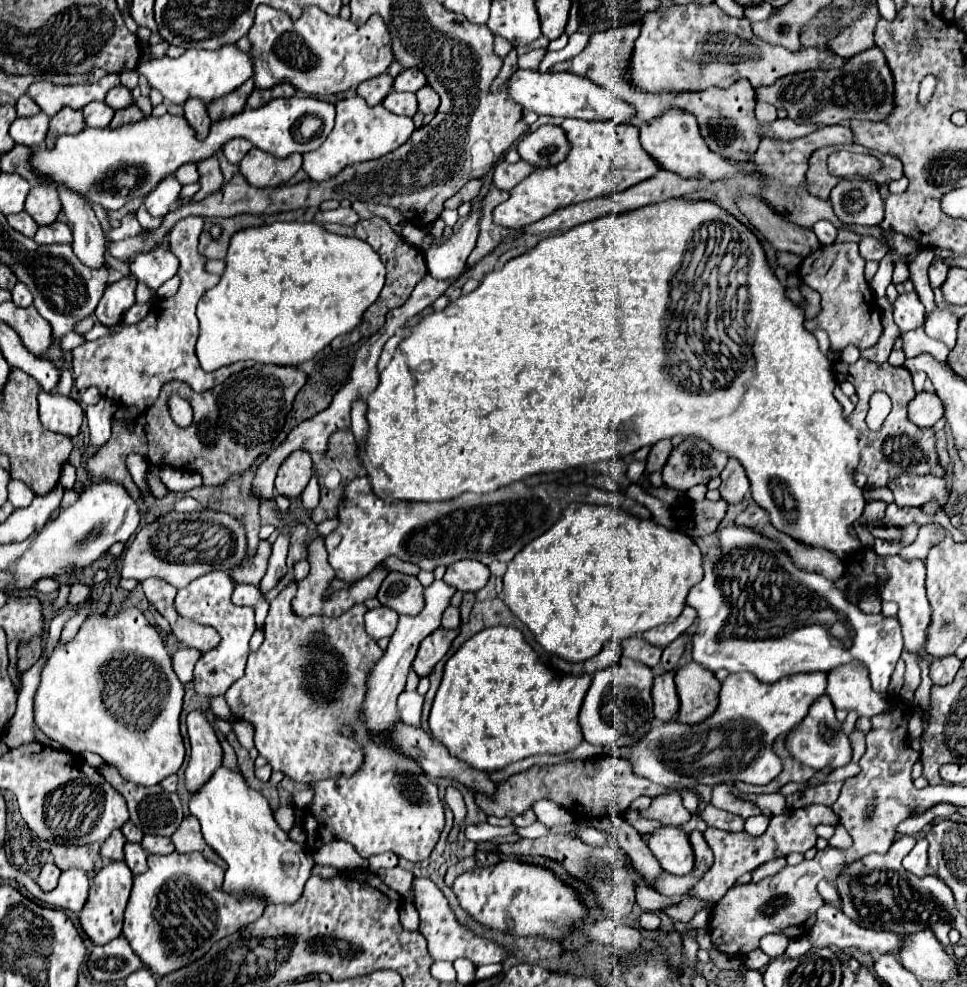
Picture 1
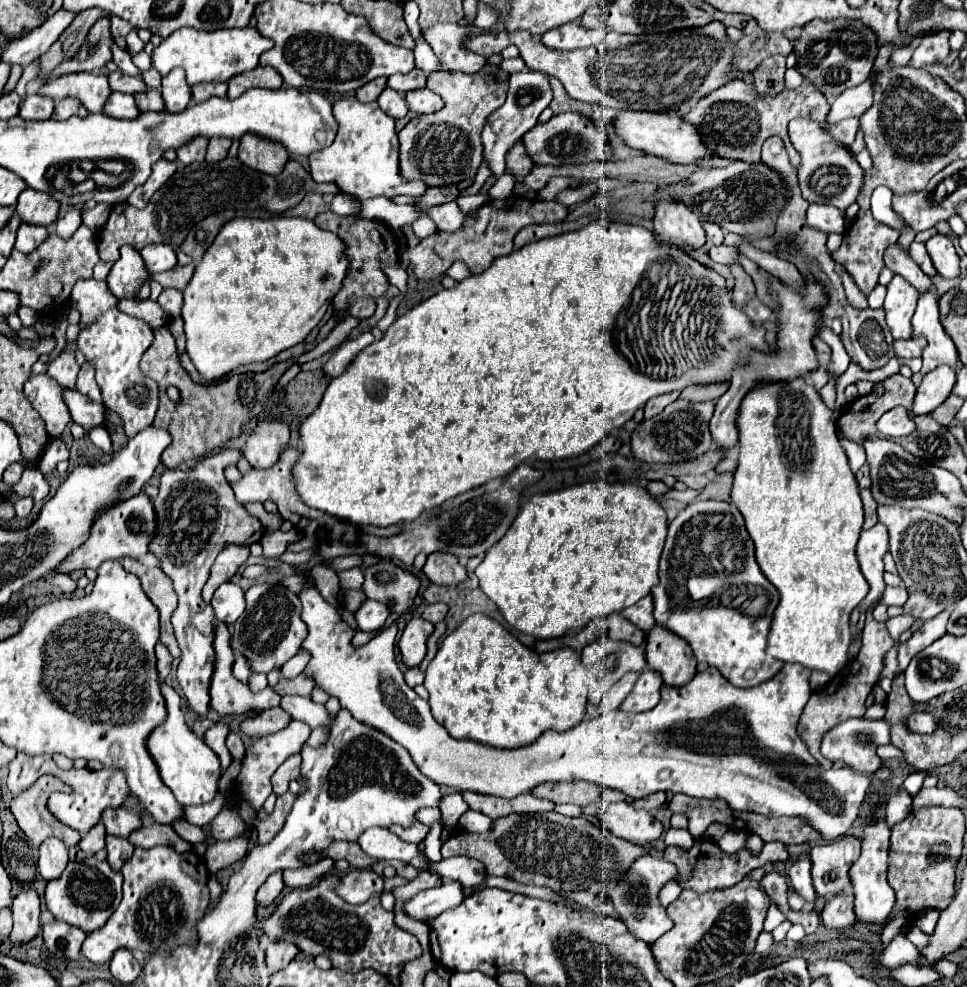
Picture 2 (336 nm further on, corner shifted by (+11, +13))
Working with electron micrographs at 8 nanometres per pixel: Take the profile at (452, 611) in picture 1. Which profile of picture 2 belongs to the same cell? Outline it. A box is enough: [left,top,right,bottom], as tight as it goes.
[421,603,447,623]

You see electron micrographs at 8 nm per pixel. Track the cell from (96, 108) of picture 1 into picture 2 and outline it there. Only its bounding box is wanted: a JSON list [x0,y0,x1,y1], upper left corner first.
[103,91,139,117]

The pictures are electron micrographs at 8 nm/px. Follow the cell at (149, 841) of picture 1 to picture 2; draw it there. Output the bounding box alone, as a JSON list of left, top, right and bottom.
[129,823,193,853]

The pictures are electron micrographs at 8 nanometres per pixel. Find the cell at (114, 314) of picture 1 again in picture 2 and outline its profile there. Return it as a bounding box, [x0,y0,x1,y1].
[107,245,149,299]

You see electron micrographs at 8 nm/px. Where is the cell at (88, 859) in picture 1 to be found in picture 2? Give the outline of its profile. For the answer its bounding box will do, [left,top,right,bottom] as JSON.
[11,775,81,847]

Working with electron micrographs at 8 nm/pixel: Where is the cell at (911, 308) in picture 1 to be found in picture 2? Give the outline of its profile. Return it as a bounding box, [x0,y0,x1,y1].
[885,277,919,339]

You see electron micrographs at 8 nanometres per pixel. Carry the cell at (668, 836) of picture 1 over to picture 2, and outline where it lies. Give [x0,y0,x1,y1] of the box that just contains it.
[599,801,663,845]

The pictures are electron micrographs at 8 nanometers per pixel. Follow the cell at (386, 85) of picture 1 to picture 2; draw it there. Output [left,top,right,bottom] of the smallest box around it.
[355,77,387,103]

